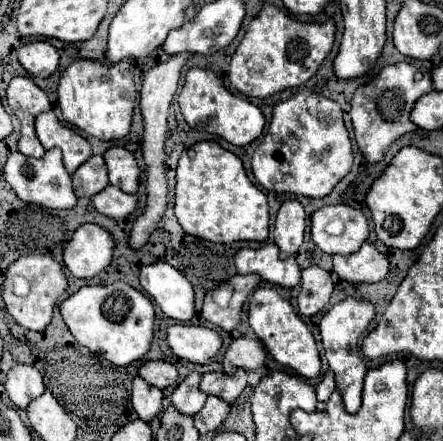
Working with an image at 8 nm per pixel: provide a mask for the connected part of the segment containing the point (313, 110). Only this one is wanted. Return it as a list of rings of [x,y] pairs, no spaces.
[[[307,91],[291,95],[273,107],[273,119],[265,139],[253,153],[253,175],[267,191],[291,193],[299,197],[325,197],[349,173],[353,149],[343,125],[339,103]]]

